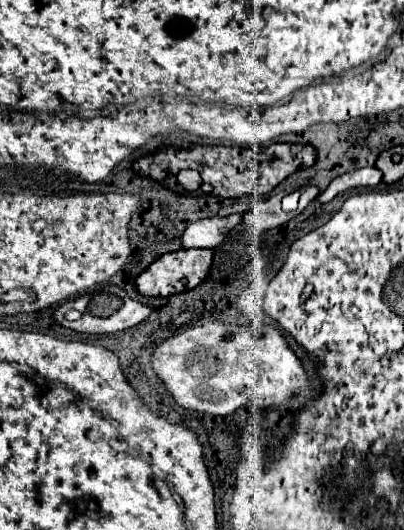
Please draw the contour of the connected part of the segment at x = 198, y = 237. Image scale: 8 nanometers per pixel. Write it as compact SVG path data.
M242 215L208 217L186 227L182 235L182 249L214 249L222 239L222 229L234 229L242 221Z

